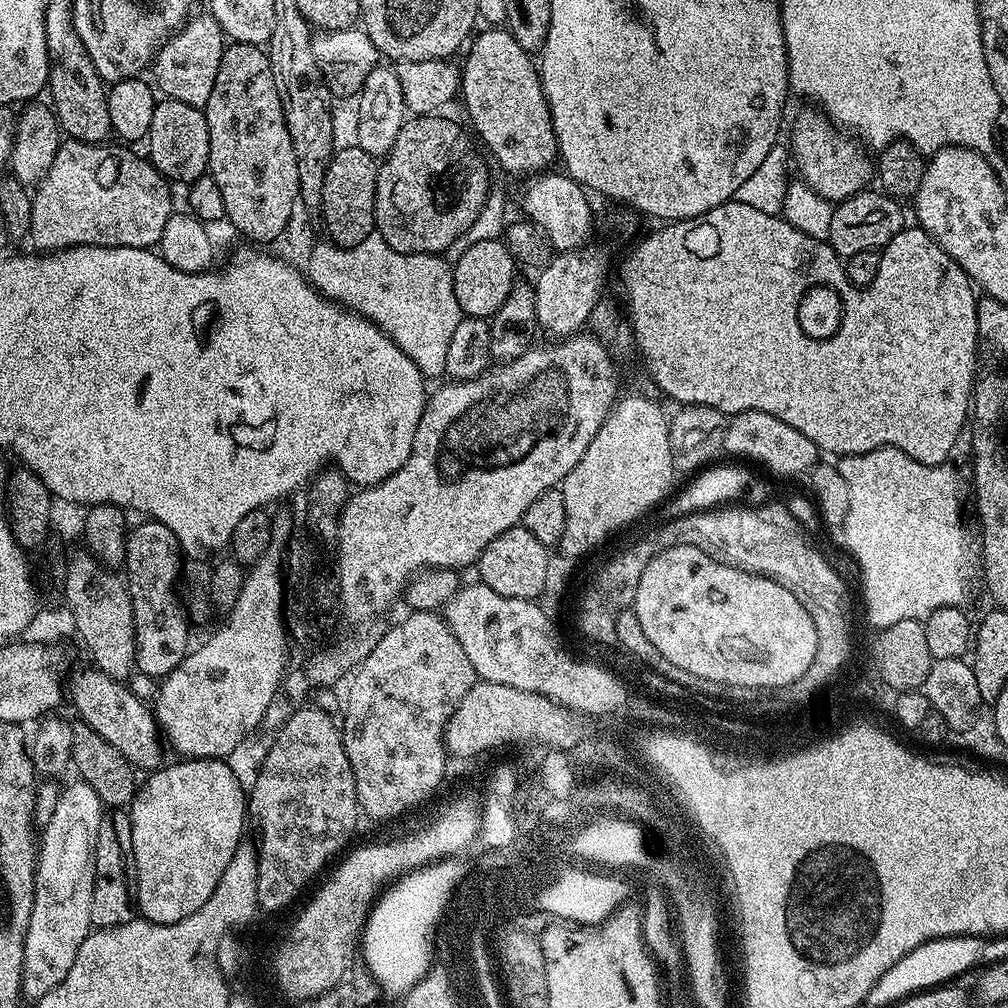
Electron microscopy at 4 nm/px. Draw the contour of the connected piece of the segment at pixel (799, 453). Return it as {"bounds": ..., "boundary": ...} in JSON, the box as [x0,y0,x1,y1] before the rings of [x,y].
{"bounds":[724,410,818,476],"boundary":[[[758,410],[740,412],[727,421],[724,430],[724,452],[732,456],[745,456],[780,476],[800,476],[816,467],[818,449],[806,434],[798,434],[794,426],[786,426],[782,418]]]}

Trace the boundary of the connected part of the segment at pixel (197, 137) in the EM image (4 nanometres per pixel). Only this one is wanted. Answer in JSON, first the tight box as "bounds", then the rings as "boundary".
{"bounds":[146,99,210,186],"boundary":[[[161,99],[154,110],[154,122],[146,137],[148,144],[147,159],[169,181],[181,180],[184,186],[208,172],[208,155],[210,154],[210,130],[206,126],[203,111],[186,102]]]}

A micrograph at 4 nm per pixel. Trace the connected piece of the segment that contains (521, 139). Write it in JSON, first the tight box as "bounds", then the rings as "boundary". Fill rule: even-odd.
{"bounds":[459,26,558,178],"boundary":[[[488,26],[483,30],[485,32],[480,37],[477,35],[467,45],[468,57],[465,58],[464,64],[462,63],[459,95],[462,100],[464,96],[464,108],[468,111],[469,122],[472,123],[471,131],[480,135],[480,140],[488,147],[489,154],[510,175],[531,178],[551,169],[555,165],[552,163],[557,163],[558,160],[552,115],[540,85],[538,64],[526,50],[522,50],[522,46],[518,46],[507,27]]]}

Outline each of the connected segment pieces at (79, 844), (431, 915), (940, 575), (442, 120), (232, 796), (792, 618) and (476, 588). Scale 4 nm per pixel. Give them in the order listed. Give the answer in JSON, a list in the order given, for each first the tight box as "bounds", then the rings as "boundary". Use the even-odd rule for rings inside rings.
[{"bounds":[22,778,106,1002],"boundary":[[[81,778],[74,779],[73,784],[59,789],[54,806],[54,814],[50,814],[50,822],[42,825],[38,836],[38,855],[36,858],[36,885],[34,886],[34,906],[30,910],[30,926],[26,930],[24,943],[24,965],[22,966],[23,999],[29,1002],[41,1000],[50,990],[70,974],[70,966],[74,966],[74,957],[78,955],[78,946],[93,931],[90,906],[94,902],[94,874],[96,873],[96,847],[98,846],[98,826],[102,826],[102,818],[106,807],[92,786]]]},{"bounds":[362,858,469,997],"boundary":[[[460,858],[435,861],[400,877],[395,884],[383,889],[382,895],[372,905],[372,910],[368,913],[368,923],[362,933],[362,960],[364,956],[365,962],[368,963],[367,975],[376,980],[385,997],[407,996],[409,990],[428,973],[428,968],[432,965],[432,941],[443,914],[444,896],[448,896],[448,888],[454,890],[458,883],[462,883],[469,872],[469,865],[464,865]]]},{"bounds":[838,448,968,629],"boundary":[[[879,448],[870,450],[866,454],[854,454],[853,456],[841,456],[838,460],[838,467],[842,478],[850,486],[850,510],[846,512],[846,518],[842,525],[844,540],[848,543],[848,548],[852,551],[852,556],[856,559],[856,564],[860,567],[858,579],[866,583],[867,589],[862,593],[862,603],[868,611],[868,620],[872,623],[873,629],[881,629],[886,626],[894,626],[894,622],[903,620],[927,620],[928,615],[939,608],[954,608],[963,605],[964,591],[968,584],[964,581],[964,567],[968,564],[968,536],[964,533],[964,516],[960,513],[960,476],[952,469],[951,463],[947,464],[923,464],[910,454],[906,454],[900,448]]]},{"bounds":[376,114,490,254],"boundary":[[[444,114],[413,115],[411,118],[405,119],[394,141],[393,148],[379,161],[376,169],[376,231],[379,232],[381,238],[394,250],[409,252],[410,254],[444,254],[447,253],[447,248],[459,236],[460,239],[467,237],[470,226],[474,226],[474,218],[478,218],[478,214],[486,202],[490,185],[488,185],[488,168],[472,153],[472,148],[468,145],[469,133],[465,132],[454,121],[447,120]]]},{"bounds":[130,758,246,924],"boundary":[[[180,758],[175,761],[177,764],[165,763],[155,769],[148,781],[141,783],[136,789],[135,796],[130,803],[130,815],[132,817],[132,841],[134,842],[134,862],[136,863],[136,903],[138,912],[143,919],[150,920],[154,924],[173,924],[198,910],[210,894],[214,894],[214,886],[218,886],[218,878],[226,871],[230,858],[234,858],[234,850],[245,839],[244,836],[244,812],[246,816],[246,788],[240,785],[234,769],[228,765],[227,759],[218,760],[194,760],[191,758]]]},{"bounds":[636,544,818,688],"boundary":[[[685,544],[674,546],[670,550],[662,550],[662,554],[655,556],[650,562],[650,566],[646,566],[646,570],[642,574],[642,582],[638,582],[636,599],[639,601],[639,607],[636,610],[638,622],[642,624],[646,638],[658,648],[658,654],[668,658],[682,670],[688,670],[689,674],[696,674],[698,681],[707,682],[712,686],[733,684],[744,687],[781,688],[794,683],[798,678],[802,678],[802,674],[806,674],[806,670],[809,669],[810,662],[814,662],[814,654],[818,650],[818,634],[814,630],[814,622],[810,618],[810,614],[806,614],[802,602],[798,602],[798,598],[794,598],[794,594],[790,594],[790,590],[786,590],[786,586],[774,582],[771,576],[760,576],[757,572],[747,572],[741,568],[718,562],[714,558],[710,558],[710,554],[706,554],[694,546]]]},{"bounds":[442,582,624,712],"boundary":[[[473,582],[465,583],[456,591],[456,596],[442,609],[444,621],[450,626],[454,638],[462,642],[468,651],[470,666],[474,666],[480,680],[489,680],[502,686],[514,686],[514,690],[533,692],[553,701],[563,701],[591,712],[604,712],[605,709],[616,708],[624,700],[622,682],[615,671],[607,672],[603,663],[587,664],[569,660],[569,655],[561,637],[556,637],[556,628],[552,625],[553,617],[543,612],[536,600],[522,598],[506,598],[502,594],[494,594],[490,586]]]}]

